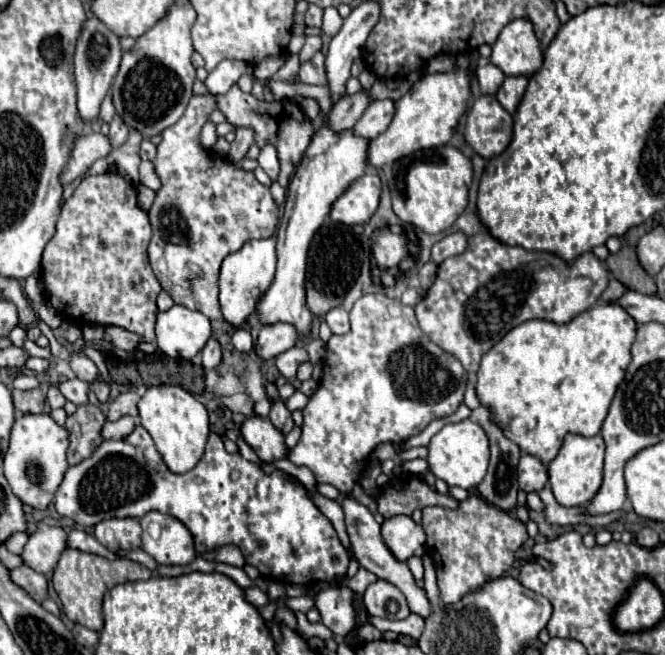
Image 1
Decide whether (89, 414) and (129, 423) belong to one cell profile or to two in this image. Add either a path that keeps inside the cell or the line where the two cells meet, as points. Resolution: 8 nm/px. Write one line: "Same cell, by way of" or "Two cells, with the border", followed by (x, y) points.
Two cells, with the border (105, 440), (102, 437), (101, 428), (103, 428), (103, 426), (107, 422), (109, 422)

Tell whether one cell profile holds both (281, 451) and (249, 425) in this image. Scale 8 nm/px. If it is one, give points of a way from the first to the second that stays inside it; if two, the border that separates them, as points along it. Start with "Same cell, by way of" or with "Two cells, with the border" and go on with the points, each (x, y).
Same cell, by way of (272, 439)

